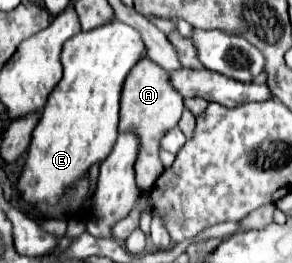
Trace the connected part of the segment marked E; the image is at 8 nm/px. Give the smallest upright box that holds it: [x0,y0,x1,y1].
[16,20,144,220]

